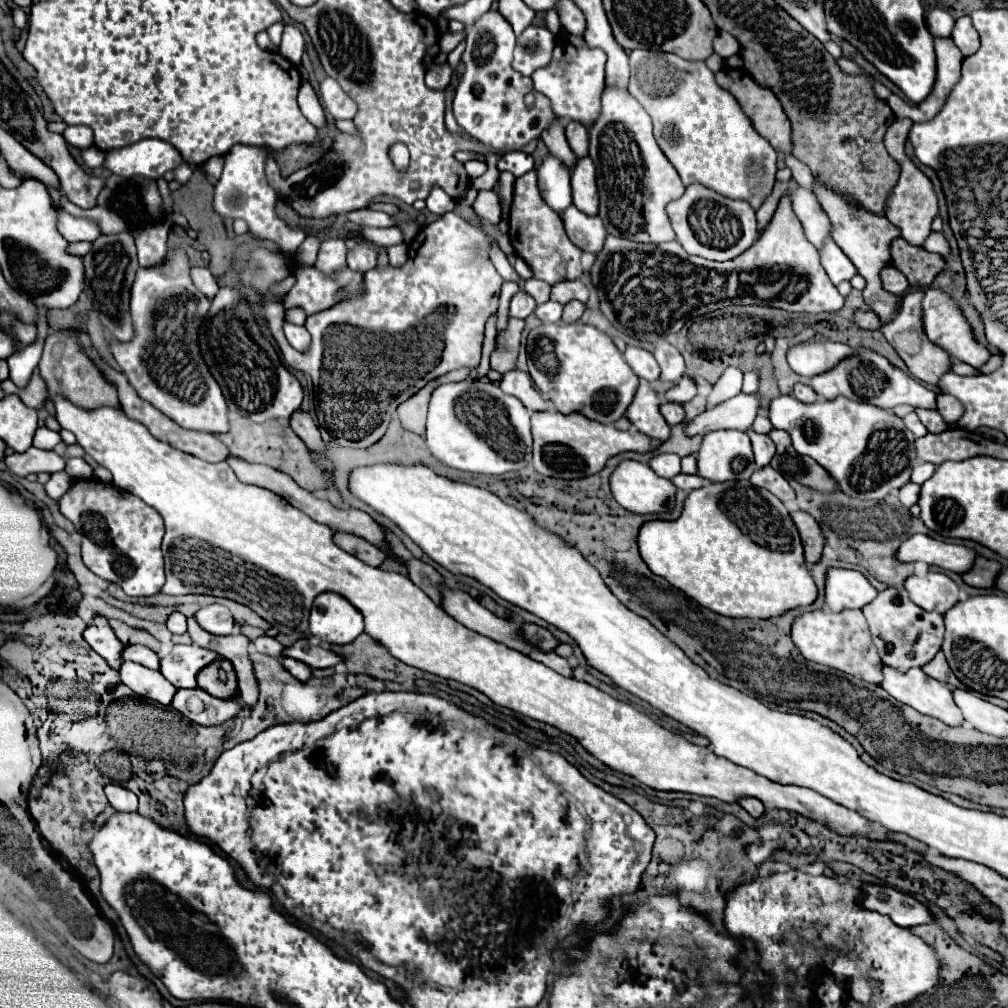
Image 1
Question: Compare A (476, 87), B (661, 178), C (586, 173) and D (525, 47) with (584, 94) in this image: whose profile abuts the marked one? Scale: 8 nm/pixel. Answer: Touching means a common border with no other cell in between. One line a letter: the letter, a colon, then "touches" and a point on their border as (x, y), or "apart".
A: touches (545, 96)
B: touches (600, 110)
C: apart
D: touches (551, 57)

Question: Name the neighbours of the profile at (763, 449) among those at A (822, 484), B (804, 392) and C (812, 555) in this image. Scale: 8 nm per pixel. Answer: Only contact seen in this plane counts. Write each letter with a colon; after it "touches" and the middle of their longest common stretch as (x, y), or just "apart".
A: touches (774, 445)
B: apart
C: apart

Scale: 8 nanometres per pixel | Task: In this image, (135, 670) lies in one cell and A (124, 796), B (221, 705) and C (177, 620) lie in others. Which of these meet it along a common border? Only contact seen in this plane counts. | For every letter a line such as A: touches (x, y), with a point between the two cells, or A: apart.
A: apart
B: touches (173, 697)
C: apart

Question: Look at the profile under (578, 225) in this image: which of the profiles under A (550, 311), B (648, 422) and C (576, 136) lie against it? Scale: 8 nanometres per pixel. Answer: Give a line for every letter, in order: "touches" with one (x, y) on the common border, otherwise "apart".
A: apart
B: apart
C: apart

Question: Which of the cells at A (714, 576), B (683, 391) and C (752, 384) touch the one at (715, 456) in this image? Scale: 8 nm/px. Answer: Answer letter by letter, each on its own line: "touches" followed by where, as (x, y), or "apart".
A: touches (727, 480)
B: apart
C: apart

